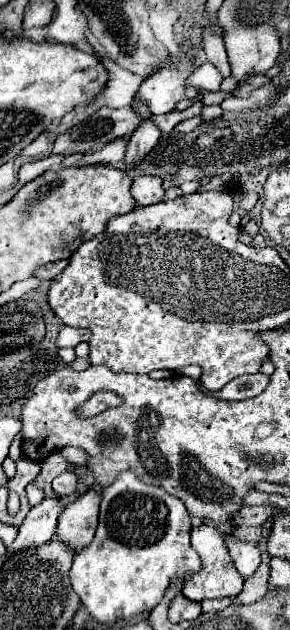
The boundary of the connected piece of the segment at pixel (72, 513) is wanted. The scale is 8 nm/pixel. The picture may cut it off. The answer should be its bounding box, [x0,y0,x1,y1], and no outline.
[56,490,100,552]

